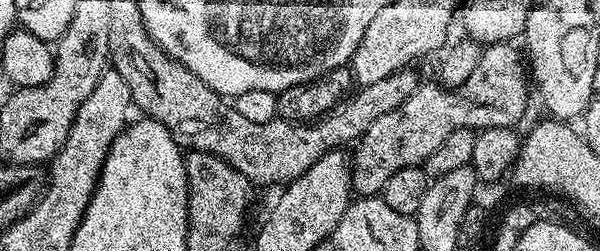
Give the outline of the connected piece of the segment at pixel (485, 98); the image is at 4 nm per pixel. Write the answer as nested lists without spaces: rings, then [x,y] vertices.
[[[506,41],[487,46],[466,83],[453,89],[445,89],[439,83],[421,84],[402,107],[394,107],[394,111],[386,111],[386,115],[374,119],[363,137],[355,142],[356,154],[353,152],[350,157],[353,190],[362,197],[379,194],[394,171],[402,171],[402,167],[423,166],[450,131],[519,126],[528,109],[530,77],[521,50],[516,50],[516,47]]]

